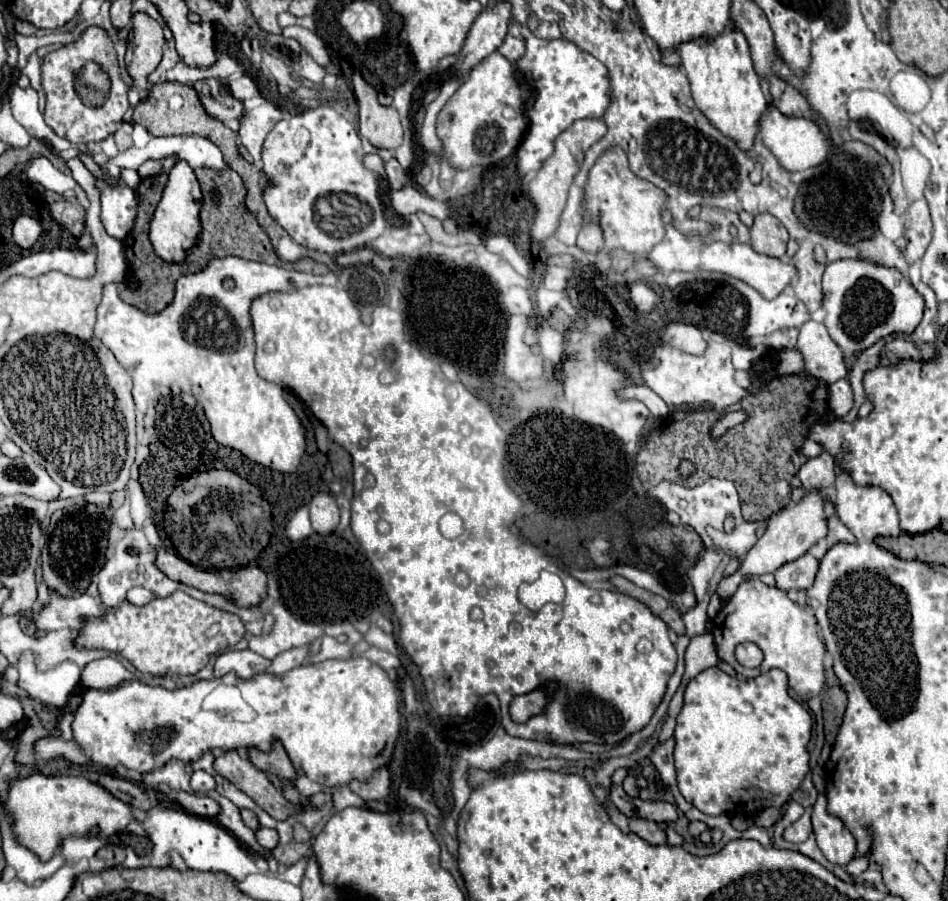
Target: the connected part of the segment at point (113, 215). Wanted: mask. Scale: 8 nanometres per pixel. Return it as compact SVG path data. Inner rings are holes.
M96 179L96 187L100 191L100 203L102 203L102 223L106 227L106 233L124 239L128 231L134 225L136 217L136 195L126 185L112 187L104 179Z

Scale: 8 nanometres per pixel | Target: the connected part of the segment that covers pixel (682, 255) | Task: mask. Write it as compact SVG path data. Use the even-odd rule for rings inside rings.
M666 225L664 241L652 249L648 259L662 273L670 273L670 271L700 271L700 269L704 269L704 271L718 271L718 273L732 275L732 277L744 281L746 285L754 287L764 299L778 297L798 277L798 269L792 263L784 263L784 261L780 261L776 257L760 255L746 243L732 243L732 245L712 243L712 245L706 245L698 237L684 237L672 225Z

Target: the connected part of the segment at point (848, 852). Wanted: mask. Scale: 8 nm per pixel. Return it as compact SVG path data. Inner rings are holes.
M818 795L818 801L812 811L812 827L816 843L828 857L828 861L840 867L852 861L856 853L856 841L852 833L844 827L844 823L826 811L826 795Z

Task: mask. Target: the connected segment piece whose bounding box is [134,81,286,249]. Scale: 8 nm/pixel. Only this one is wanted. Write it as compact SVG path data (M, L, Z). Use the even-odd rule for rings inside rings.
M164 81L164 83L152 85L150 91L148 91L148 97L142 99L142 101L134 107L134 123L146 127L152 135L196 133L196 135L206 137L206 139L210 139L212 143L216 143L216 145L220 147L220 151L224 153L226 165L232 167L232 169L242 177L242 181L244 181L244 185L246 185L246 191L248 191L248 195L246 195L246 207L248 207L248 209L252 211L252 215L258 219L260 227L268 233L268 237L272 239L272 245L274 245L276 249L280 249L280 241L282 241L282 237L286 237L286 231L268 215L268 209L266 209L266 205L264 205L264 201L262 201L262 171L260 171L256 165L252 165L252 163L248 163L248 161L244 161L244 159L240 157L238 147L236 147L236 137L238 137L238 135L236 135L228 125L224 125L222 121L218 121L218 119L214 119L214 117L210 117L210 115L206 113L206 109L204 109L202 103L200 103L198 93L196 93L190 85L176 83L176 81Z

